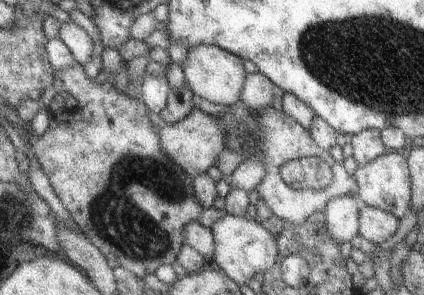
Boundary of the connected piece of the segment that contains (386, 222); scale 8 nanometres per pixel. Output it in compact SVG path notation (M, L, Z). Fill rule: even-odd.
M363 204L359 210L359 233L374 244L382 244L398 229L400 219L385 210Z

